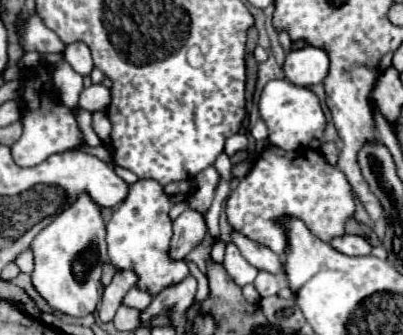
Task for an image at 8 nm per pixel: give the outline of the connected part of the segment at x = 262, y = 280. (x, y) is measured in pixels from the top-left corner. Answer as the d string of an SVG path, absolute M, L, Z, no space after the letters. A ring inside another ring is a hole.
M259 272L253 286L257 288L257 292L265 298L265 296L273 296L279 292L279 280L275 278L275 274L267 274L267 272Z

